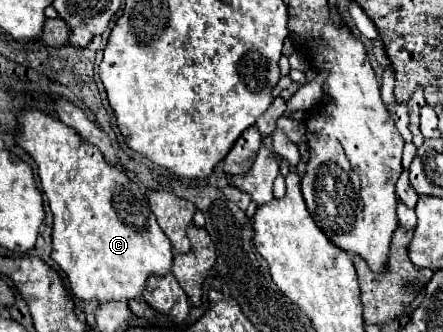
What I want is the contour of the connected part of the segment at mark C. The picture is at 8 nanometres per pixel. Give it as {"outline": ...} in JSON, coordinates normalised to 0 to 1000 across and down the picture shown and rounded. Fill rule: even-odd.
{"outline":[[[50,331],[45,373],[50,392],[41,398],[36,428],[86,494],[90,554],[122,645],[117,783],[144,813],[167,892],[194,910],[217,904],[221,916],[321,904],[330,843],[339,831],[384,825],[393,789],[388,729],[357,681],[352,651],[334,620],[330,578],[307,548],[293,548],[271,512],[253,506],[217,440],[185,428],[185,416],[135,361],[90,331]]]}

